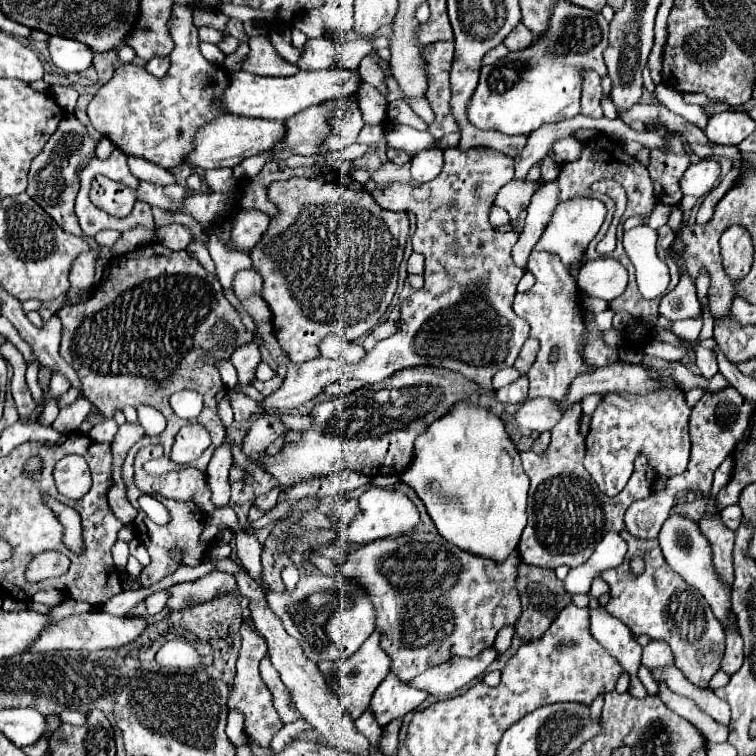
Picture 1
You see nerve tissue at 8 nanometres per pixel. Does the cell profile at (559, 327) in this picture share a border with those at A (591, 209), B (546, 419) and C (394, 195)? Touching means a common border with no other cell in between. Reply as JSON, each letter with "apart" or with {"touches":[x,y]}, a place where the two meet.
{"A":{"touches":[556,255]},"B":{"touches":[546,397]},"C":{"touches":[519,315]}}

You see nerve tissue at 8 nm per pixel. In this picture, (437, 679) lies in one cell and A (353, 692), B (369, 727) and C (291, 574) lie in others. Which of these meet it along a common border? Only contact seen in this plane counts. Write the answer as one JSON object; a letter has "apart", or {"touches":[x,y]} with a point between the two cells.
{"A":"apart","B":"apart","C":"apart"}

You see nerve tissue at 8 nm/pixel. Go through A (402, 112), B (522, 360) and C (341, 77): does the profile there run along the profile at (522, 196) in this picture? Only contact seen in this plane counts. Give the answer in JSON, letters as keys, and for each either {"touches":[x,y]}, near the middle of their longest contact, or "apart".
{"A":"apart","B":"apart","C":"apart"}

